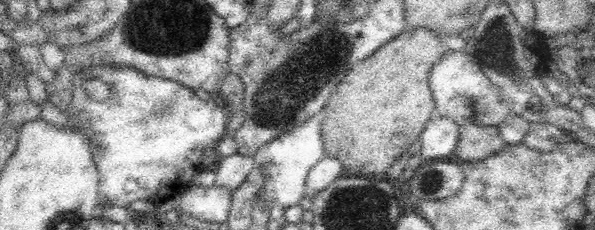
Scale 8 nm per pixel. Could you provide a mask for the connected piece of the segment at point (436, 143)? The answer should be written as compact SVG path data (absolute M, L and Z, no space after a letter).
M434 117L420 137L421 151L425 161L443 161L453 155L457 146L460 126L448 118Z

